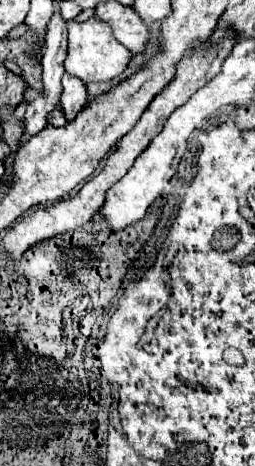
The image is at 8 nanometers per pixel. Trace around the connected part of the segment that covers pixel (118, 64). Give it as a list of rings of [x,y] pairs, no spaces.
[[[89,18],[85,22],[69,20],[67,32],[69,32],[67,58],[65,58],[67,74],[77,76],[85,84],[89,84],[89,82],[107,82],[125,70],[125,66],[131,58],[131,52],[127,52],[125,46],[113,38],[111,30],[107,30],[107,26],[103,26],[103,22],[97,22],[95,18]]]

